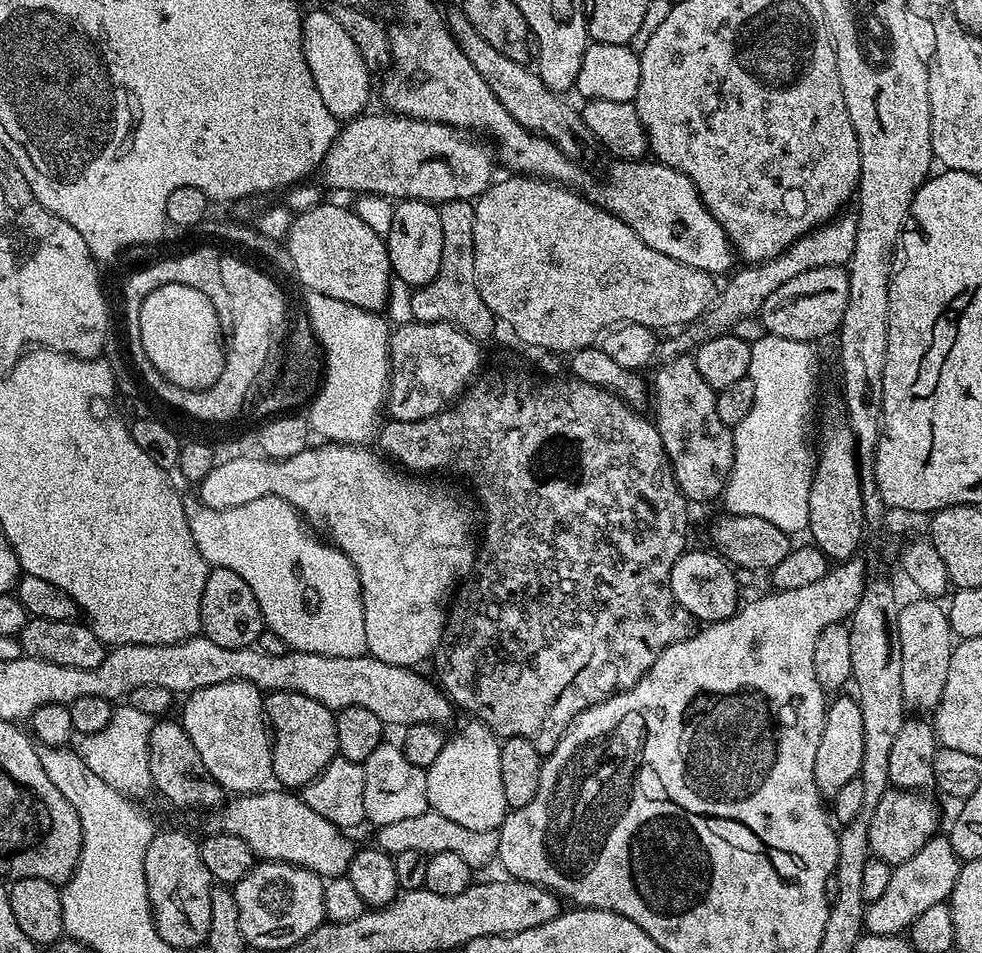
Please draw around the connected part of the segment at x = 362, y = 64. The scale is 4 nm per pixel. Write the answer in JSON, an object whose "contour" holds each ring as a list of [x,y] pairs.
{"contour":[[[331,11],[303,13],[302,54],[306,58],[306,66],[310,66],[314,86],[318,86],[318,94],[322,94],[322,102],[326,102],[326,110],[330,110],[337,121],[347,122],[367,109],[364,107],[372,96],[372,80],[368,77],[371,76],[370,70],[362,54],[358,54],[358,46],[354,46],[350,34],[346,34]]]}

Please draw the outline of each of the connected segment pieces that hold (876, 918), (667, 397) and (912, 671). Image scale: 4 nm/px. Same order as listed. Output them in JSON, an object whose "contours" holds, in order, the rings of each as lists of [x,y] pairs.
{"contours":[[[[947,835],[932,836],[930,842],[926,842],[918,854],[914,854],[914,858],[906,858],[906,862],[893,867],[886,891],[865,907],[865,929],[874,936],[899,936],[907,933],[918,914],[930,910],[930,906],[945,903],[951,897],[961,867],[962,861]]],[[[691,355],[676,356],[659,366],[656,388],[654,384],[654,423],[680,493],[689,502],[696,503],[697,500],[704,504],[715,496],[717,499],[728,485],[728,475],[734,466],[732,429],[724,425],[722,418],[718,418],[717,389],[712,388],[710,382],[702,378],[702,374],[698,374],[698,366]]],[[[917,598],[901,607],[898,614],[898,638],[902,650],[902,694],[909,709],[935,710],[946,686],[954,647],[947,611],[935,599]]]]}

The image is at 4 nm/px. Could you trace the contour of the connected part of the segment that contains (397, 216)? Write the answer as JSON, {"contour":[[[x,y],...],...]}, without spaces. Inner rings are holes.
{"contour":[[[424,200],[399,201],[392,210],[392,221],[386,243],[393,277],[406,282],[413,290],[426,286],[426,282],[430,282],[434,274],[438,274],[438,266],[442,266],[442,218],[439,207],[435,204],[427,204]]]}

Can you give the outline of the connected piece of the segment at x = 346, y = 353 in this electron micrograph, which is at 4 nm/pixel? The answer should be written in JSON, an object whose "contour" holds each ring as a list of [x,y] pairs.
{"contour":[[[308,292],[306,298],[308,298],[306,319],[312,324],[316,338],[320,341],[326,365],[320,390],[306,412],[311,431],[321,432],[324,435],[323,439],[328,442],[367,445],[368,439],[371,436],[373,439],[377,435],[378,425],[381,423],[380,412],[382,416],[382,409],[385,407],[388,394],[388,374],[392,370],[392,361],[388,355],[389,321],[383,315],[355,308],[338,298],[330,298],[326,294]]]}

